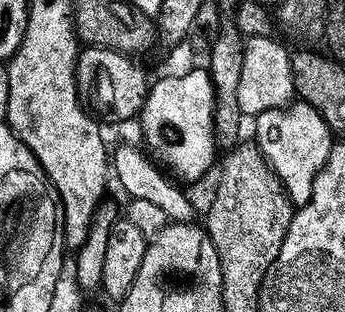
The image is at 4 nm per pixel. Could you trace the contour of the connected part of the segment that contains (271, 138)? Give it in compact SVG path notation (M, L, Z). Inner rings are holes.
M298 95L279 107L262 110L261 117L261 133L274 164L284 182L290 183L292 194L299 199L305 197L311 190L312 182L316 180L315 168L320 168L320 158L327 150L328 118L313 103L304 101Z

